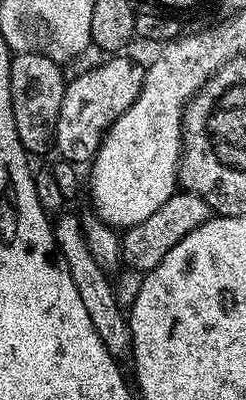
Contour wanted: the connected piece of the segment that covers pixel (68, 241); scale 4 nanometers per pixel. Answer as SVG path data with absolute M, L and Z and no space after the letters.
M57 215L54 220L56 247L62 257L62 263L70 270L74 278L74 286L78 286L78 294L86 305L86 314L90 314L90 322L94 322L94 330L98 338L102 338L102 346L110 350L110 354L116 361L127 361L132 350L132 335L128 330L125 309L123 307L120 309L120 304L116 301L116 292L108 281L111 280L109 275L101 271L98 264L94 262L94 256L90 254L90 246L84 237L84 225L81 219L66 215Z

